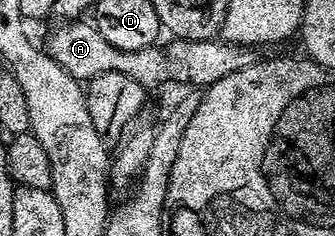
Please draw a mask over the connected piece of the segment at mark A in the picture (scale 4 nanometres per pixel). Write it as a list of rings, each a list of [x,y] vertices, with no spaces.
[[[75,19],[69,23],[59,24],[59,29],[50,33],[44,42],[44,48],[68,75],[80,82],[87,82],[96,75],[108,71],[116,71],[136,79],[148,91],[154,91],[157,85],[166,85],[169,81],[179,81],[182,87],[208,87],[224,75],[232,75],[232,71],[244,71],[244,67],[253,65],[256,60],[255,50],[248,45],[233,45],[231,41],[211,39],[208,41],[189,41],[188,39],[170,39],[161,49],[155,43],[138,51],[124,51],[120,47],[112,47],[104,35],[100,35],[93,23],[86,19]]]

